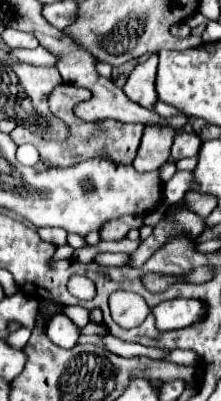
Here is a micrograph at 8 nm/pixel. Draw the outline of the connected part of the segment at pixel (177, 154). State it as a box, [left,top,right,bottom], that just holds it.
[172,133,202,161]

